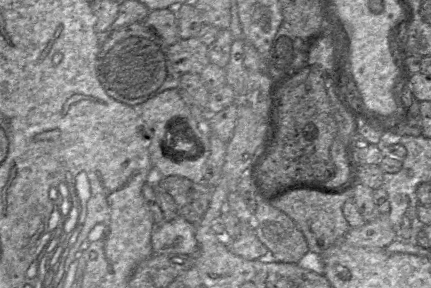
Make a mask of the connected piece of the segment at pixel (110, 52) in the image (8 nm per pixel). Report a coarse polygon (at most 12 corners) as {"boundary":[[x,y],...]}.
{"boundary":[[143,22],[102,35],[97,74],[138,106],[181,75]]}

